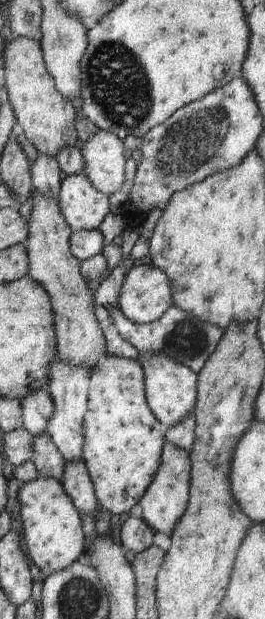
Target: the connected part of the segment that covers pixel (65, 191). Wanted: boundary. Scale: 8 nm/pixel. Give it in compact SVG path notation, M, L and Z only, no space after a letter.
M85 174L62 179L57 201L72 232L98 229L110 212L108 195L100 192Z

